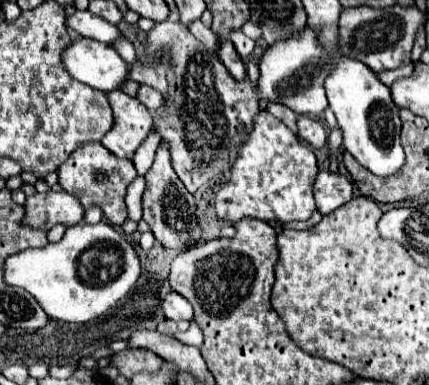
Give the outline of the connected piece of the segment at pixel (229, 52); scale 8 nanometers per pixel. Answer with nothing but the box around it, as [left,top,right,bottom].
[218,38,248,82]

